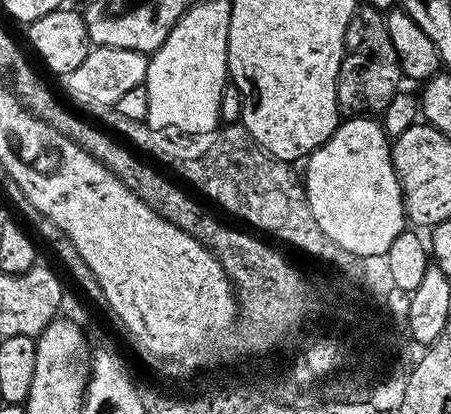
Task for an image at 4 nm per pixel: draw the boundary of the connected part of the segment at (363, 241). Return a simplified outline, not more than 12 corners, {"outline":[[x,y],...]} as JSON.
{"outline":[[341,120],[306,158],[314,223],[356,257],[406,229],[390,138]]}

